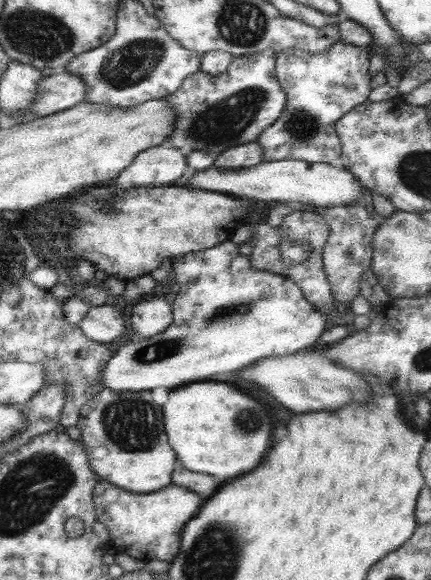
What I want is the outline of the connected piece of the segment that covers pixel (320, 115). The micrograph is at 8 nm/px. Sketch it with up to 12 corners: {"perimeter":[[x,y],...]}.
{"perimeter":[[340,40],[276,52],[287,101],[263,162],[336,164],[335,127],[373,87],[370,52]]}

